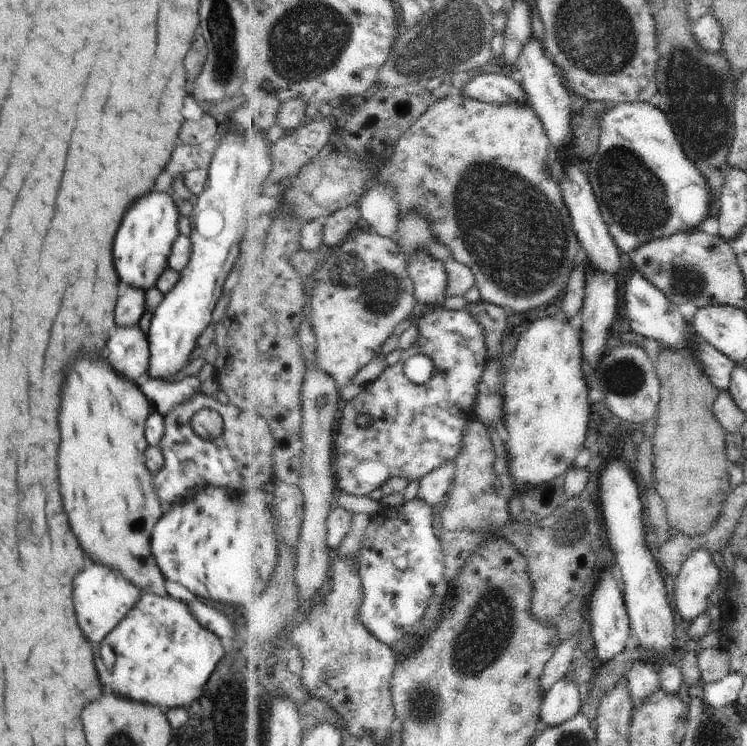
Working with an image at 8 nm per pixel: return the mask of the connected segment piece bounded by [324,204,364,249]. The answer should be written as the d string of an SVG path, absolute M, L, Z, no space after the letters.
M360 204L339 210L326 218L324 243L333 249L342 245L360 221L364 221Z

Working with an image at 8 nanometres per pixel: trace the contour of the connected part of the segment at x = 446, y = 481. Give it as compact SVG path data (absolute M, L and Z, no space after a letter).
M456 461L440 466L440 469L422 480L418 498L423 499L429 506L438 508L440 504L446 503L451 496L456 476Z

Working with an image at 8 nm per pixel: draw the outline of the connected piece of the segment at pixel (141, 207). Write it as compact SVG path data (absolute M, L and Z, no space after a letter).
M152 190L150 194L136 200L130 210L126 210L112 242L114 266L122 282L144 288L145 291L157 286L158 278L168 267L174 241L180 234L178 223L181 215L174 204L175 197L176 195Z

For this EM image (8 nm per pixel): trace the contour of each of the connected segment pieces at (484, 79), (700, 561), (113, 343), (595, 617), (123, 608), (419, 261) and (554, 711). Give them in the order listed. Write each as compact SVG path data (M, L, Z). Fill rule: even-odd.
M497 73L475 74L461 92L470 98L490 104L500 104L500 106L507 104L531 105L523 84L518 84L512 76Z
M697 549L690 554L676 586L678 610L687 623L708 612L708 598L718 586L720 570L706 549Z
M116 326L106 348L110 352L108 360L114 366L114 370L122 372L122 376L126 376L128 380L136 382L140 376L148 374L150 364L148 337L144 336L144 332L138 326Z
M608 572L604 582L600 584L588 614L592 620L592 637L596 643L593 655L597 655L602 663L607 663L627 650L626 646L628 646L633 627L631 626L631 619L625 600L625 592L620 590L620 584L618 584L618 580L614 578L612 572Z
M88 556L84 558L82 572L76 574L72 580L72 598L76 608L76 618L90 642L102 642L102 638L112 632L118 623L134 608L134 605L141 597L141 590L134 586L130 580L126 580L116 570L110 570L108 566L92 562Z
M430 250L416 252L412 256L409 271L414 279L416 288L415 296L418 301L426 306L446 304L449 288L449 274L447 262L442 262L430 254Z
M558 682L545 698L542 717L548 727L564 725L578 717L582 710L582 694L580 688L570 682Z

